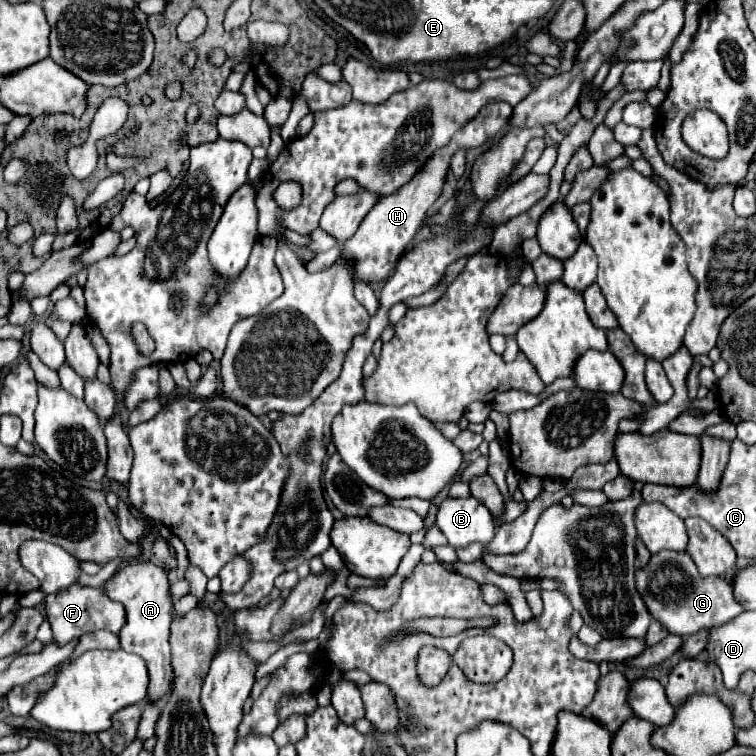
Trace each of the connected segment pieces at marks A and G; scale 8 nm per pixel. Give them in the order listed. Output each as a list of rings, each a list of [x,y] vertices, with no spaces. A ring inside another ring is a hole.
[[[133,563],[123,567],[115,577],[111,577],[103,585],[105,593],[113,599],[123,603],[127,621],[119,631],[121,649],[127,653],[139,655],[149,671],[149,687],[145,703],[157,705],[171,689],[173,669],[171,669],[171,647],[169,647],[169,625],[171,625],[171,599],[169,599],[169,579],[167,571],[161,565],[153,563]]]
[[[659,551],[645,567],[635,571],[637,589],[655,621],[663,621],[669,633],[687,637],[711,625],[723,625],[743,613],[743,607],[733,599],[731,583],[719,577],[699,577],[695,563],[687,551]]]

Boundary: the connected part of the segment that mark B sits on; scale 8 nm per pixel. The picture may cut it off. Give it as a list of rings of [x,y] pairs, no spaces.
[[[447,497],[441,501],[437,507],[437,527],[451,547],[465,547],[473,541],[487,545],[495,535],[491,513],[487,513],[487,507],[475,501],[475,497]]]

